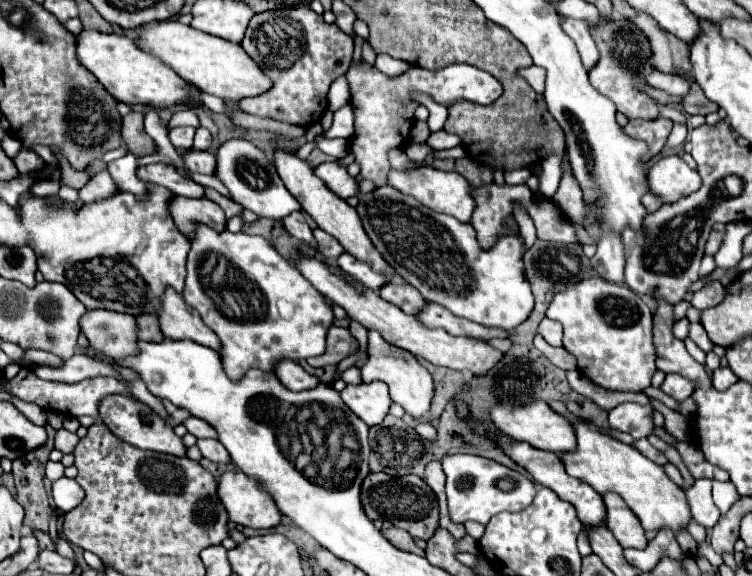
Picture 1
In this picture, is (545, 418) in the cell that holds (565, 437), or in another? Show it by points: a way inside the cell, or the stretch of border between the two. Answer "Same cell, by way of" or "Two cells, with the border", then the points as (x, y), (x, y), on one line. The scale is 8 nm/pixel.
Same cell, by way of (543, 433)

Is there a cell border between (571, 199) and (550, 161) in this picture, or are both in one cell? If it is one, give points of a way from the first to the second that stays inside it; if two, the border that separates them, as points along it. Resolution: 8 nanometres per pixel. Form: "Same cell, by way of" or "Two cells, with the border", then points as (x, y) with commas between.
Two cells, with the border (551, 199), (555, 195), (555, 192), (559, 187), (559, 182), (561, 181), (561, 164), (563, 158)

